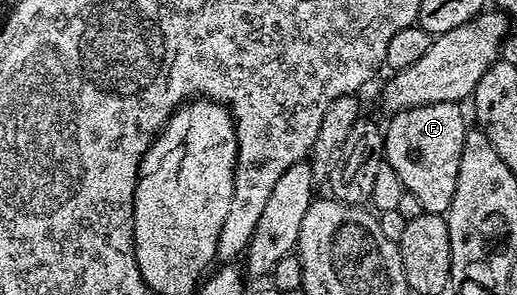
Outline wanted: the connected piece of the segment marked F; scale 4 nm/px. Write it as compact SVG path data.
M452 100L421 104L393 113L389 117L390 125L385 125L385 163L400 174L400 182L404 182L408 192L420 198L420 206L424 206L426 212L445 214L452 206L460 154L464 150L464 138L468 131L468 123L462 117L462 107L461 103Z

